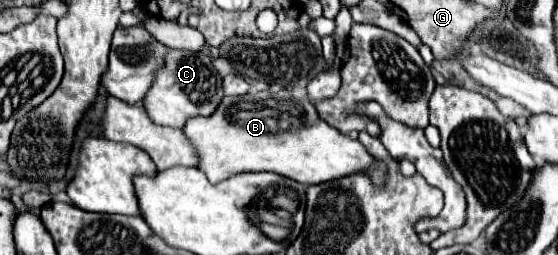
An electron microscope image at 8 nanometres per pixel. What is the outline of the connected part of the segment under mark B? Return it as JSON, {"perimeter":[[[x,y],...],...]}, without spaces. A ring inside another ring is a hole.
{"perimeter":[[[269,92],[225,96],[215,114],[207,118],[191,118],[185,124],[183,132],[195,144],[201,158],[199,168],[207,174],[211,184],[217,184],[241,172],[275,172],[305,186],[365,172],[369,174],[373,186],[379,188],[385,184],[385,164],[377,162],[363,148],[363,144],[359,144],[359,140],[337,132],[337,128],[321,120],[309,102],[291,114],[285,114],[285,130],[279,130],[279,118],[283,114],[285,100],[273,98]],[[319,132],[321,136],[315,136]]]}

